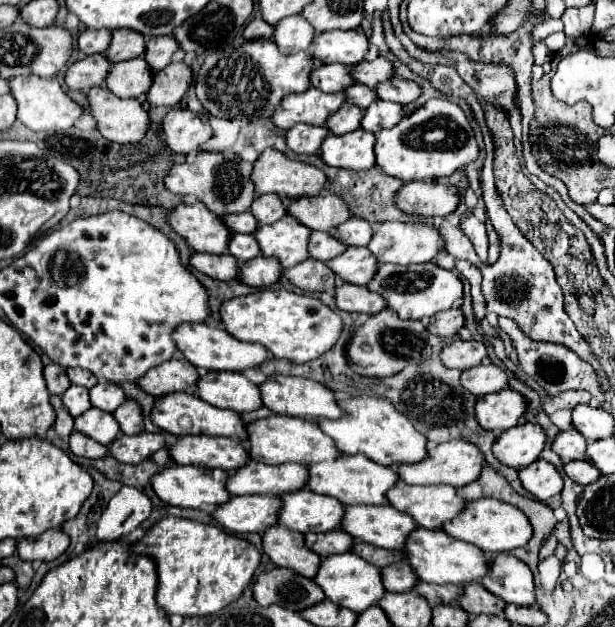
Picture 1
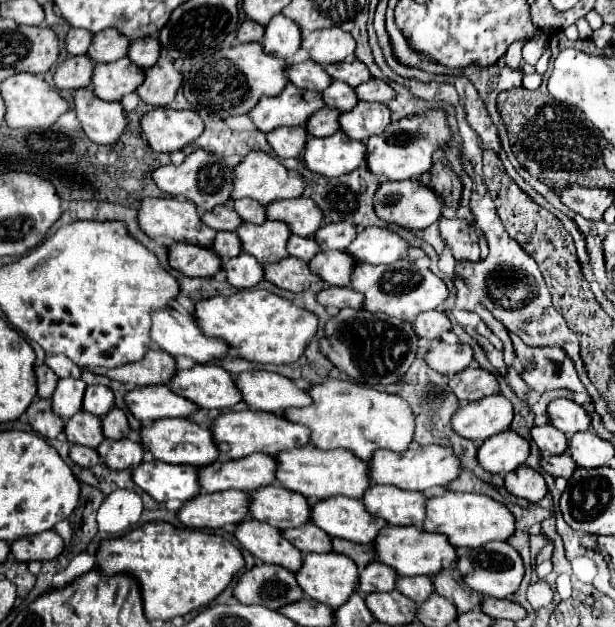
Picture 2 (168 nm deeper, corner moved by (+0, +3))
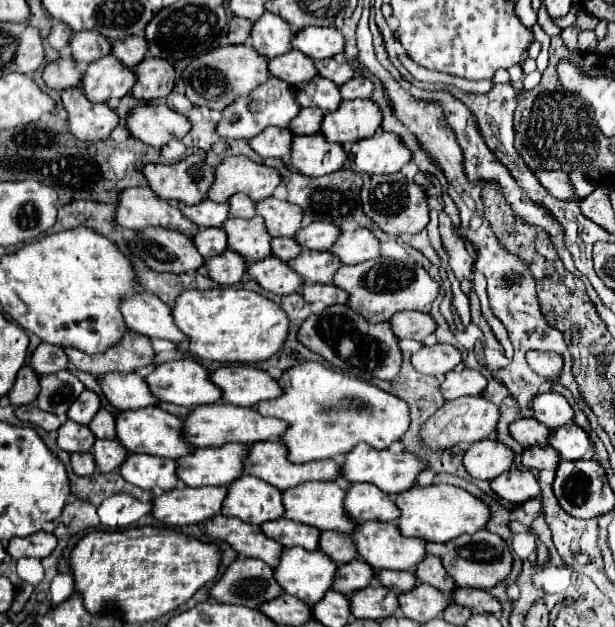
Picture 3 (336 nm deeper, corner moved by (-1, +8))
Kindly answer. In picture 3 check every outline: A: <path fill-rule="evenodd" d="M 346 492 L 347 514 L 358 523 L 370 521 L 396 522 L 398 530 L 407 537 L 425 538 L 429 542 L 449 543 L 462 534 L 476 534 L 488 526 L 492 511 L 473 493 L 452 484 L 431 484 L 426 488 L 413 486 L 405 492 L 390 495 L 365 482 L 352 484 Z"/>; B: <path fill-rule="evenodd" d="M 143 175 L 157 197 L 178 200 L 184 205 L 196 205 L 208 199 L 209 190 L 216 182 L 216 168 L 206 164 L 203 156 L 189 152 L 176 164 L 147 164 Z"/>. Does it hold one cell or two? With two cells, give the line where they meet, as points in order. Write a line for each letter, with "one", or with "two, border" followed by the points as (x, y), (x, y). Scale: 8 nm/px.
A: two, border (394, 495), (394, 502), (400, 511), (397, 522)
B: one

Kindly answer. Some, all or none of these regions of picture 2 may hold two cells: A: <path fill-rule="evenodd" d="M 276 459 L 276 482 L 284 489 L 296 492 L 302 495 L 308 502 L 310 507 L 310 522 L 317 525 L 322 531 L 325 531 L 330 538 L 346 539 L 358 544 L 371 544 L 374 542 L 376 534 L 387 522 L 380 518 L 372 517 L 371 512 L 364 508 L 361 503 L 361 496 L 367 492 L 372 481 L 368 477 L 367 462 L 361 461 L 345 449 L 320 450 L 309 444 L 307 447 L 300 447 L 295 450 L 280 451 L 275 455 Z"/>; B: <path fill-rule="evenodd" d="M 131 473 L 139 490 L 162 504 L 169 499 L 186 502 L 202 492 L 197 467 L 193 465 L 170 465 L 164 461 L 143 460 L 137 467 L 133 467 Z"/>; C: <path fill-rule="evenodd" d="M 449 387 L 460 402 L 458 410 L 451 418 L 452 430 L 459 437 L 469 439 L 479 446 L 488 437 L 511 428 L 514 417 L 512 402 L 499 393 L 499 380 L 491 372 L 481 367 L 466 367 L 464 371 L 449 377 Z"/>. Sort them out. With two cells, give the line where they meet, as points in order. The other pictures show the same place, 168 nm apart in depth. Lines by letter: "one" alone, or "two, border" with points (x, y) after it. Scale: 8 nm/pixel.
A: two, border (360, 499), (337, 494), (334, 497), (318, 499), (311, 504)
B: one
C: two, border (498, 393), (479, 398), (460, 403)

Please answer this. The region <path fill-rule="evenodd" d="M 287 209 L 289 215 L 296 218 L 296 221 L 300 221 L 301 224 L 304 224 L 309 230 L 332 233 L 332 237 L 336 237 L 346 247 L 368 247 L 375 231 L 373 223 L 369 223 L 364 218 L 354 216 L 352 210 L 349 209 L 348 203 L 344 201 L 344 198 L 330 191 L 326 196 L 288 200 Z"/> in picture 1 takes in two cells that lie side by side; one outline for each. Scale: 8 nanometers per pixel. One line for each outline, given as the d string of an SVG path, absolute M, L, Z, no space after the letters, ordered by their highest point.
M328 192L326 196L303 197L288 200L288 213L309 230L329 232L354 217L344 198Z
M351 217L346 222L332 231L332 237L336 237L347 246L368 247L374 234L375 227L364 218Z

